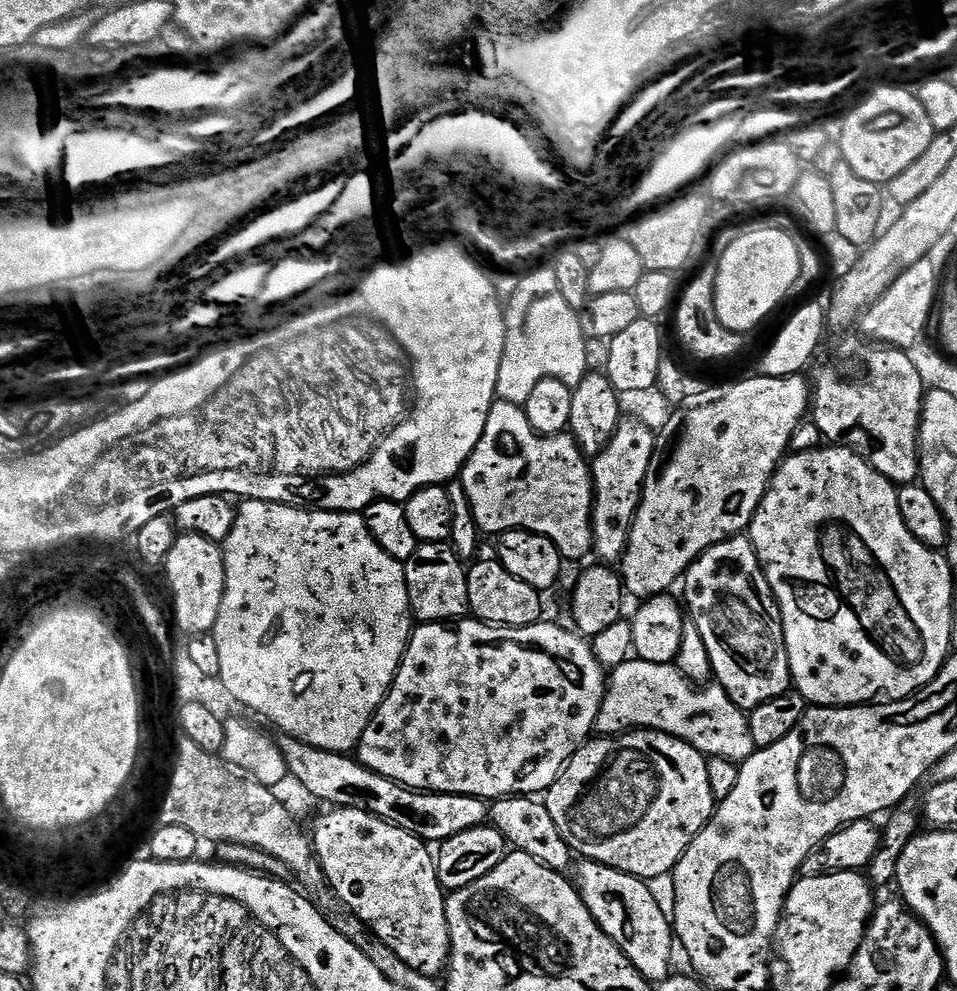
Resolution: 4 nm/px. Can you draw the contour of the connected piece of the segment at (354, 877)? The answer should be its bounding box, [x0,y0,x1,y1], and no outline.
[310,806,452,974]

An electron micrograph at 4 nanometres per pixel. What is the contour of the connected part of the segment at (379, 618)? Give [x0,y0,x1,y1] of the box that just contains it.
[214,503,414,753]

